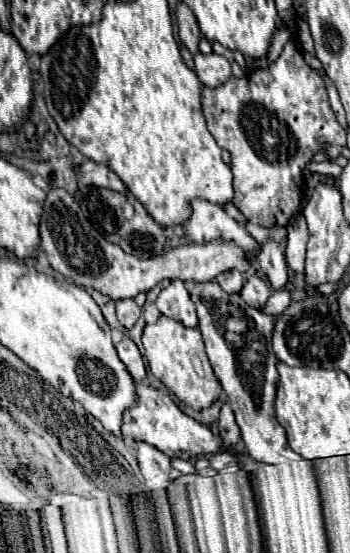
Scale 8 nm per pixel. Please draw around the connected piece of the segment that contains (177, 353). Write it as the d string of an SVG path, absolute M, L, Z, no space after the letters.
M161 315L157 323L151 323L143 331L143 347L145 359L149 363L151 373L165 383L165 387L187 407L203 409L209 407L221 395L221 383L217 381L207 353L205 343L199 329L187 329L179 321Z

